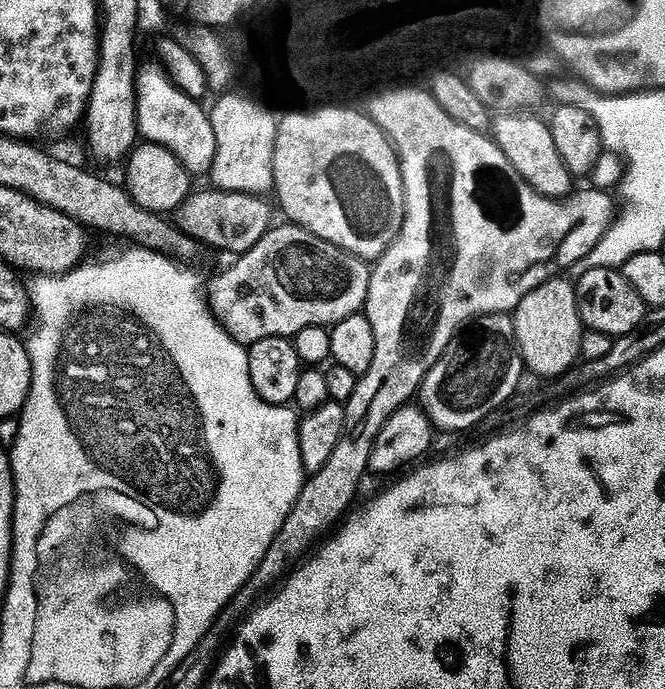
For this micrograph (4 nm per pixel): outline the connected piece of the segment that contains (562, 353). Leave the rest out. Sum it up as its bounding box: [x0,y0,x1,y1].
[511,284,582,378]

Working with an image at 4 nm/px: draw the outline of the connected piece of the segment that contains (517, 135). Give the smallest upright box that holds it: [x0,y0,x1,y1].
[494,114,574,200]

